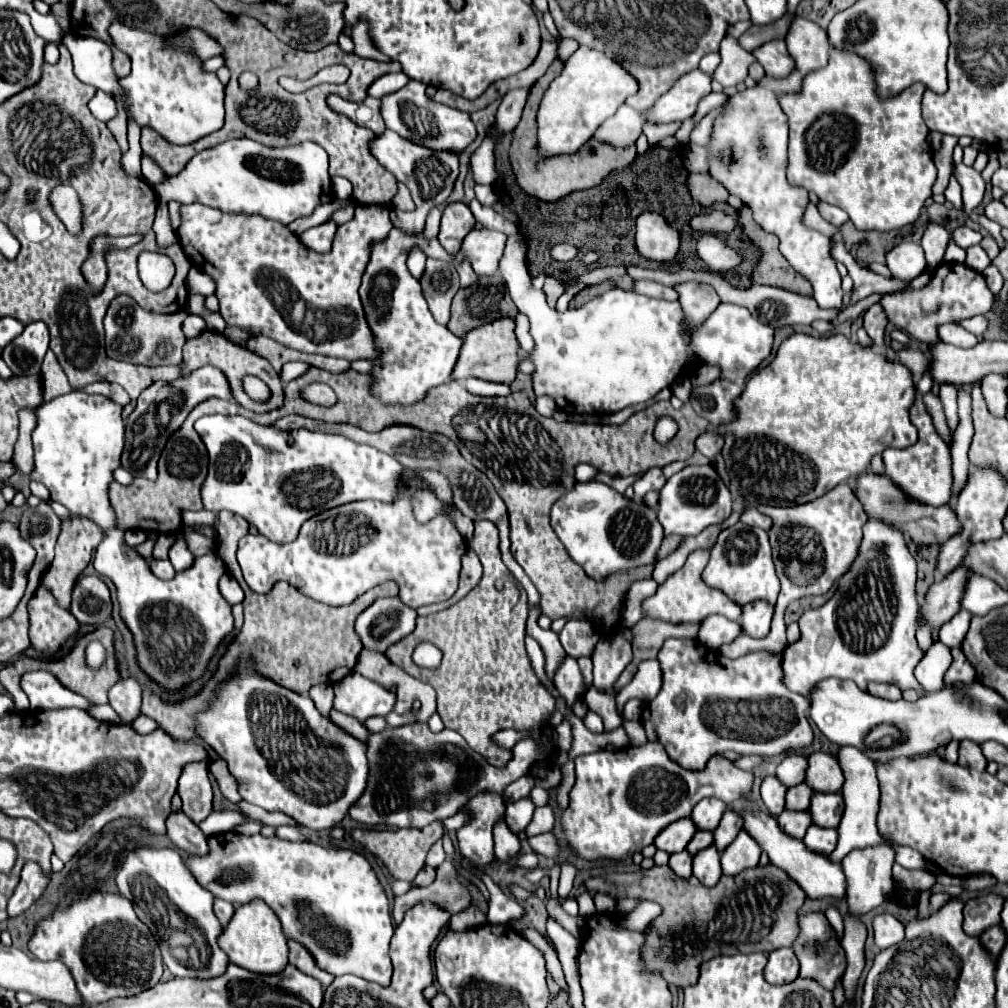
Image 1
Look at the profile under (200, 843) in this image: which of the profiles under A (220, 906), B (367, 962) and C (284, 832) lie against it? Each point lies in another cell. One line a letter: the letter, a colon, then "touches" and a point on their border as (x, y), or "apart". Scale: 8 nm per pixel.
A: apart
B: touches (202, 854)
C: apart

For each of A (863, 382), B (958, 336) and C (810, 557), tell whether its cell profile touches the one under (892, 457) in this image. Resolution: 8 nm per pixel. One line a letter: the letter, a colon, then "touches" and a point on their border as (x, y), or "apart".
A: touches (914, 427)
B: apart
C: apart

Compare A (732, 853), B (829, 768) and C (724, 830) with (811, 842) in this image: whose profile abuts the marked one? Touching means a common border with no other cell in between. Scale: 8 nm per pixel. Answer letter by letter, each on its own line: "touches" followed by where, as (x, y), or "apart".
A: apart
B: apart
C: apart

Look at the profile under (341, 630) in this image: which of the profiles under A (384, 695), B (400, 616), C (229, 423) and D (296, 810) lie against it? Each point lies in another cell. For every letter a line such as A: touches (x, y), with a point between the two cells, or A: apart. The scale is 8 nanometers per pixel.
A: touches (343, 678)
B: touches (363, 611)
C: touches (245, 519)
D: touches (262, 674)

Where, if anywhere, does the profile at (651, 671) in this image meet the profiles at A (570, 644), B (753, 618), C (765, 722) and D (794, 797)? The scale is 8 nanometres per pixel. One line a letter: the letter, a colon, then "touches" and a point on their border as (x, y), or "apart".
A: apart
B: apart
C: touches (661, 683)
D: apart

